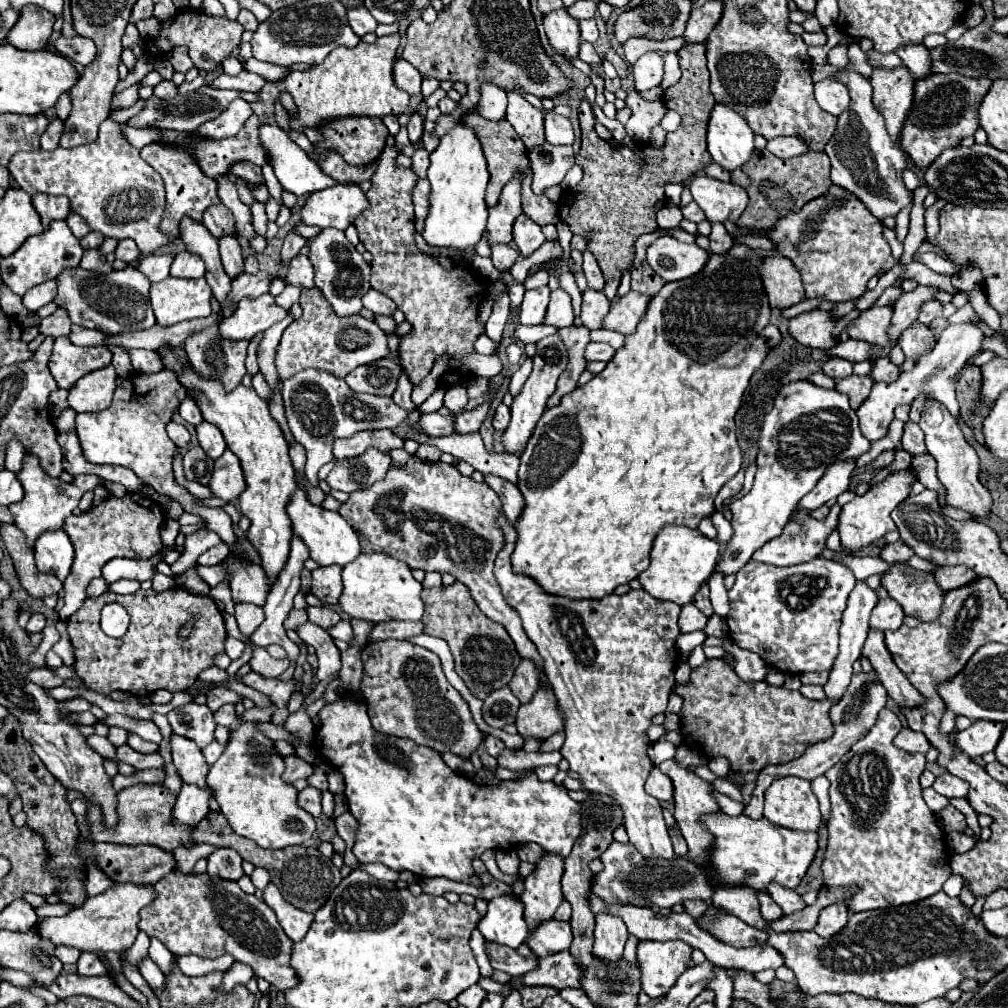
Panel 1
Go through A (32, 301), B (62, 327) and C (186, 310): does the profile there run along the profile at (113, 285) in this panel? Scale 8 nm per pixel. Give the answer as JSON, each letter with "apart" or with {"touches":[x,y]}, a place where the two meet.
{"A":{"touches":[56,290]},"B":{"touches":[66,314]},"C":{"touches":[151,304]}}

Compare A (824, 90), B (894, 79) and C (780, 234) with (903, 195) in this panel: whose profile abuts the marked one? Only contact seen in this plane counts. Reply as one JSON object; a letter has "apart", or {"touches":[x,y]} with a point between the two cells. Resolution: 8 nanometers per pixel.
{"A":{"touches":[848,93]},"B":{"touches":[880,114]},"C":{"touches":[859,199]}}

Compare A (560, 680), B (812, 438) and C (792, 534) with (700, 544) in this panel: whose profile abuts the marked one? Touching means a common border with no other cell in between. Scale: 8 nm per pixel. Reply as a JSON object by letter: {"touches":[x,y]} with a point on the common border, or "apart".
{"A":{"touches":[660,599]},"B":{"touches":[718,559]},"C":"apart"}

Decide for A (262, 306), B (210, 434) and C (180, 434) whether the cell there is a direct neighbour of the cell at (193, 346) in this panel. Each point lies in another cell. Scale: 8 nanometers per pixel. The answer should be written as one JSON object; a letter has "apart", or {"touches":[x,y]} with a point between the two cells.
{"A":{"touches":[229,338]},"B":"apart","C":"apart"}

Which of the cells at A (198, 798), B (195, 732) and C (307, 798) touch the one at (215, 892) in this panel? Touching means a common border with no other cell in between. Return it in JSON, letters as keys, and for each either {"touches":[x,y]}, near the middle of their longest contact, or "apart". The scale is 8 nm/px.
{"A":"apart","B":"apart","C":"apart"}

